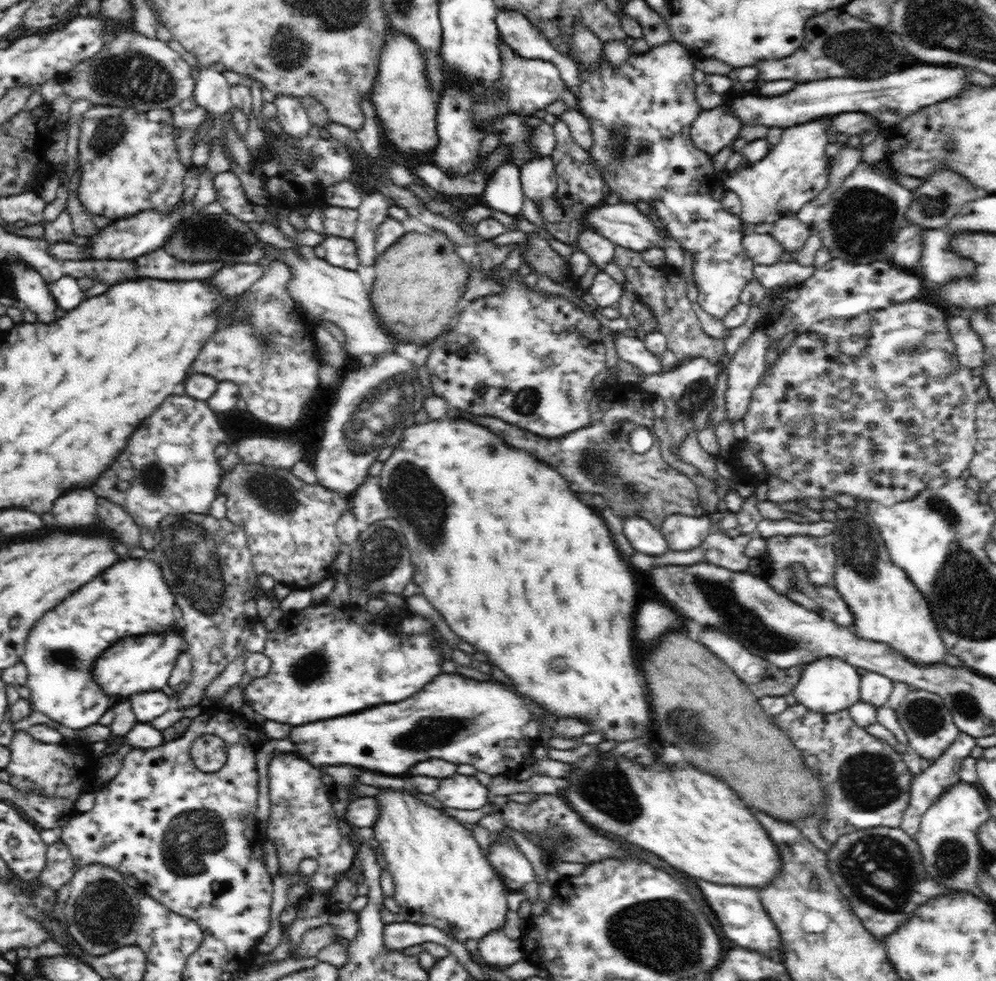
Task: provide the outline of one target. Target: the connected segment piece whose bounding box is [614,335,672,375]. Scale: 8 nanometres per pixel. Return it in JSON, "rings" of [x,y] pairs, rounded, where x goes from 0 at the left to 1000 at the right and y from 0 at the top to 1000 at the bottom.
{"rings":[[[623,341],[616,345],[616,351],[619,363],[643,375],[647,382],[663,381],[675,376],[665,372],[665,366],[650,356],[647,348],[642,347],[641,344]]]}

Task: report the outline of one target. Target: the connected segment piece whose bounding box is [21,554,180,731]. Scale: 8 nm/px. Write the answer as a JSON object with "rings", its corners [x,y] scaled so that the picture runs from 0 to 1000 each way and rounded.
{"rings":[[[124,565],[124,569],[107,579],[104,585],[96,587],[92,593],[87,593],[84,599],[79,599],[53,621],[45,624],[30,641],[25,652],[25,664],[21,669],[21,675],[24,675],[28,683],[27,700],[32,705],[30,716],[33,725],[41,726],[54,736],[77,745],[98,737],[101,731],[112,723],[112,718],[110,709],[102,704],[95,693],[94,675],[106,661],[110,661],[121,650],[145,645],[181,643],[175,635],[173,625],[173,619],[177,617],[175,612],[176,608],[170,595],[165,593],[162,578],[153,568],[149,568],[149,571],[129,571],[129,567]]]}

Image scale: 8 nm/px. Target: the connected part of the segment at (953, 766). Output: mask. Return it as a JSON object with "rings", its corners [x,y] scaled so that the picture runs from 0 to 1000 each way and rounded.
{"rings":[[[965,746],[964,750],[960,752],[960,756],[958,756],[946,771],[938,775],[933,781],[928,782],[927,786],[917,793],[917,796],[915,797],[914,820],[912,820],[909,832],[904,840],[906,846],[912,849],[914,853],[918,854],[918,852],[920,852],[925,840],[926,832],[930,830],[930,826],[938,820],[938,817],[948,806],[951,806],[957,799],[960,799],[965,795],[964,781],[966,775],[974,771],[974,768],[979,760],[981,760],[980,752],[973,750],[970,746]]]}

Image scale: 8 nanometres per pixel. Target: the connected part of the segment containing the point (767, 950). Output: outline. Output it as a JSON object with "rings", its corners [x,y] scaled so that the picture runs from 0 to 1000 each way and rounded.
{"rings":[[[701,896],[699,898],[705,911],[709,911],[711,915],[711,922],[715,924],[715,928],[719,930],[721,938],[723,938],[723,944],[727,948],[727,952],[741,964],[749,966],[751,968],[756,968],[756,970],[762,973],[771,975],[773,977],[779,977],[781,972],[781,948],[777,946],[777,940],[771,936],[769,928],[765,926],[757,905],[749,904],[743,905],[739,902],[723,902],[715,901],[709,897]]]}

